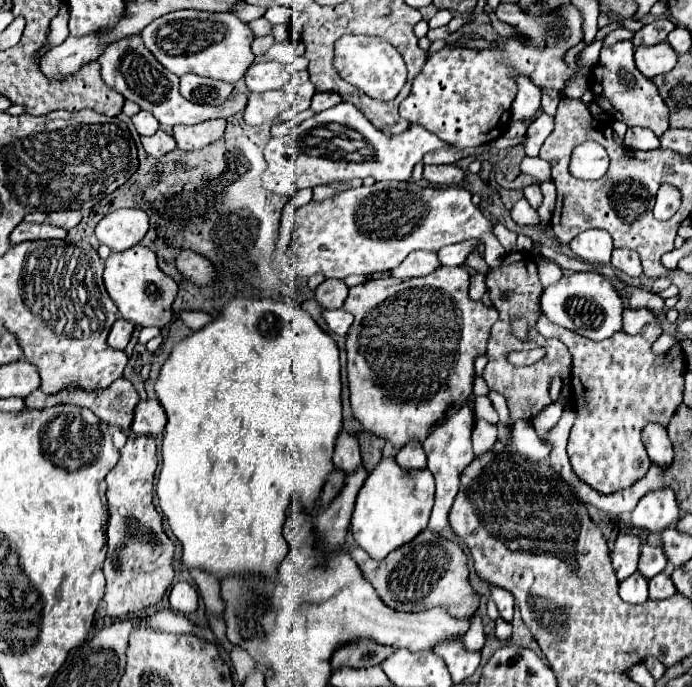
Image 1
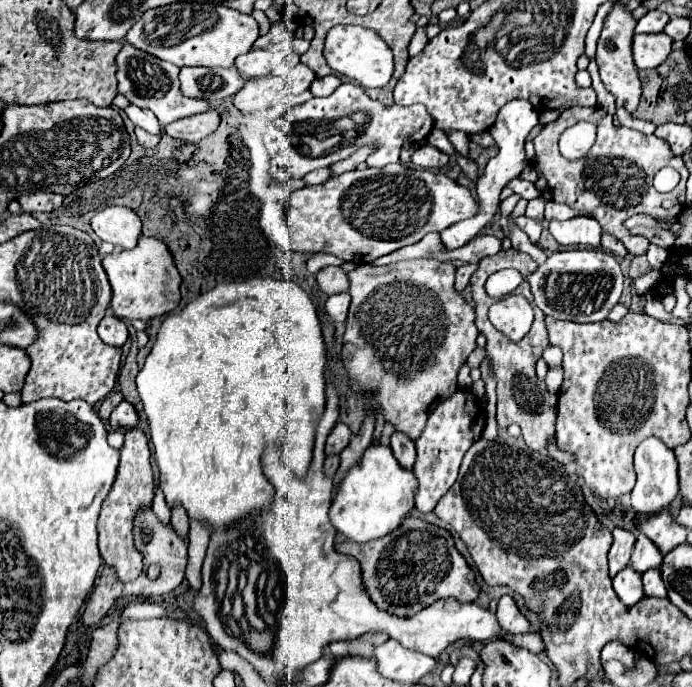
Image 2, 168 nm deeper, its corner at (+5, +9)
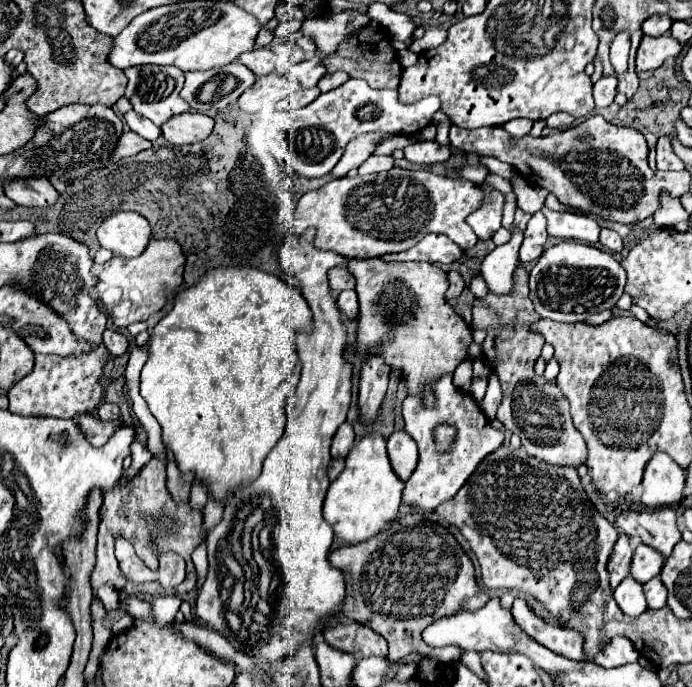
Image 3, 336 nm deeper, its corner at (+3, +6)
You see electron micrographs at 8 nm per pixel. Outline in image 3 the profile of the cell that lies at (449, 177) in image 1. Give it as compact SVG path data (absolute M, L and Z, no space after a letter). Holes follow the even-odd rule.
M416 141L404 149L404 157L416 165L434 165L450 157L450 147L438 145L436 141Z

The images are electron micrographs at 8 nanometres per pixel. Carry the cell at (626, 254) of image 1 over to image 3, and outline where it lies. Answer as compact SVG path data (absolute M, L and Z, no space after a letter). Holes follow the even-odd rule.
M602 229L600 231L600 245L610 249L612 253L620 253L622 251L622 237L610 229Z

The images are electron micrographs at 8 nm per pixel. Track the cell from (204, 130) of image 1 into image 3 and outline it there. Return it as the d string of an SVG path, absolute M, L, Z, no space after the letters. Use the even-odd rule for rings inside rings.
M186 111L170 117L160 129L164 139L172 145L186 145L206 139L214 129L214 119L196 111Z

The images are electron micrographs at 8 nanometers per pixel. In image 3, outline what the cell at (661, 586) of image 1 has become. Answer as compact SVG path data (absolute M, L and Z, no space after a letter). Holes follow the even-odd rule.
M658 577L650 579L644 585L644 593L648 599L648 609L662 609L666 605L666 589Z

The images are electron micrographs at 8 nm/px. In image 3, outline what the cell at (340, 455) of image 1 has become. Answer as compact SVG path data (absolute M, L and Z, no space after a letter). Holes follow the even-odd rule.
M344 423L344 425L340 425L340 429L338 429L336 435L334 435L332 449L330 449L332 459L344 459L344 457L348 455L348 451L352 449L352 445L354 445L352 425L350 425L350 423Z

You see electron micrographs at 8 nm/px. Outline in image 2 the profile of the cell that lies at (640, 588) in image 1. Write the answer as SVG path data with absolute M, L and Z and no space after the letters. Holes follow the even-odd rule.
M630 566L624 568L624 570L620 570L620 572L612 578L612 584L614 584L614 590L616 590L618 598L620 598L626 606L634 606L634 604L644 596L640 574L638 574L636 570L632 570Z

